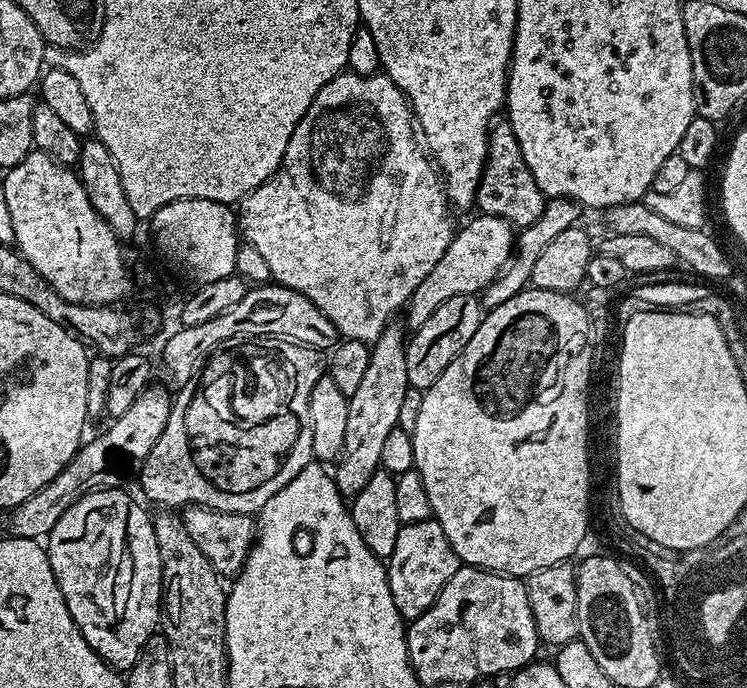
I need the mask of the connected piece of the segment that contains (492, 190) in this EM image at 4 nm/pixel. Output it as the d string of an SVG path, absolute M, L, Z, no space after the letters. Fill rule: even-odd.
M507 119L495 121L489 131L488 160L484 164L483 176L476 191L477 209L483 214L502 217L513 227L532 225L542 216L547 204L544 192L534 180L530 168L522 158L521 146L514 138L513 127Z

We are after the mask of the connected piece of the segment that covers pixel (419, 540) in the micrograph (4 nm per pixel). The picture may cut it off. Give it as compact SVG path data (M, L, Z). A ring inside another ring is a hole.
M436 519L401 524L398 530L398 542L394 542L394 554L386 558L388 585L390 594L394 594L394 606L398 606L400 615L405 621L416 620L442 594L442 586L454 578L454 574L462 562L458 554L454 554L454 546L450 546L450 538L446 538L446 530Z

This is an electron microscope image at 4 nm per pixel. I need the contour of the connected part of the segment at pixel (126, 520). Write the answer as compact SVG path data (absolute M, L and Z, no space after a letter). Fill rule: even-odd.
M117 486L115 488L97 488L95 492L85 492L82 498L78 498L74 502L74 506L70 506L70 510L66 510L66 514L62 514L62 518L58 518L58 522L54 522L54 530L50 530L46 537L46 551L48 553L48 557L50 558L50 570L54 570L54 578L58 582L58 586L62 590L62 598L66 602L66 606L70 610L70 618L74 618L74 622L78 626L78 630L82 634L82 638L86 638L86 642L90 642L90 646L96 653L99 654L103 660L109 664L110 667L115 668L117 670L131 670L133 666L138 662L138 658L141 656L143 652L145 652L144 647L146 646L146 642L149 638L154 635L157 631L158 625L162 620L162 593L164 590L163 584L163 572L162 572L162 562L159 558L159 550L158 550L158 541L155 538L155 526L153 524L153 517L151 515L144 513L144 508L139 504L136 500L131 500L130 497L127 496L126 493L123 492L123 487Z

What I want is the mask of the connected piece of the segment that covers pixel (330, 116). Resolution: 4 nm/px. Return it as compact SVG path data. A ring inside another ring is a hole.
M342 70L333 80L326 82L322 90L318 90L312 105L304 111L304 117L298 122L298 126L294 126L294 134L290 134L284 163L279 170L266 183L239 201L238 228L243 239L252 244L254 250L262 254L262 258L266 258L266 266L270 266L270 274L275 283L290 290L298 290L303 296L310 298L310 302L314 302L314 306L318 306L318 310L322 310L322 314L326 314L326 318L334 322L337 333L343 339L361 340L362 343L371 345L382 334L382 330L393 323L395 316L392 315L407 305L416 287L426 278L426 274L434 270L438 258L446 254L454 235L451 214L453 215L441 173L422 147L412 106L404 97L404 91L389 76L363 76L351 70Z

